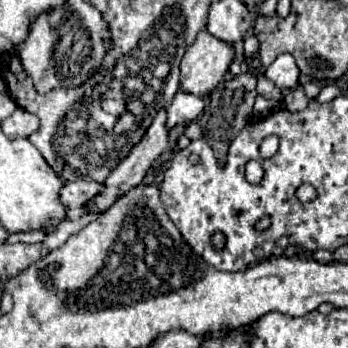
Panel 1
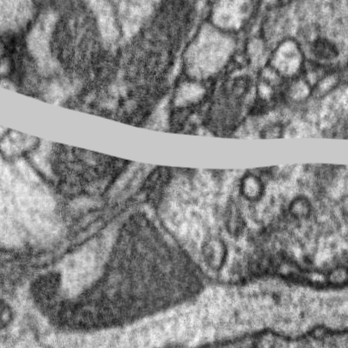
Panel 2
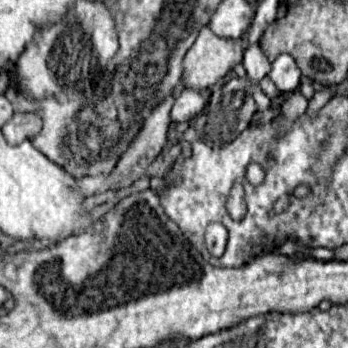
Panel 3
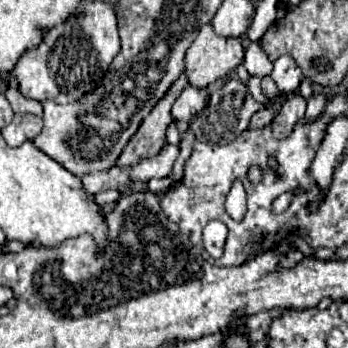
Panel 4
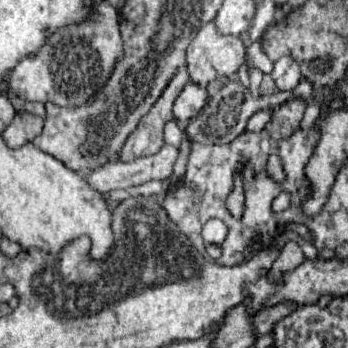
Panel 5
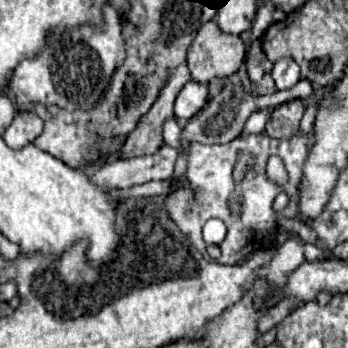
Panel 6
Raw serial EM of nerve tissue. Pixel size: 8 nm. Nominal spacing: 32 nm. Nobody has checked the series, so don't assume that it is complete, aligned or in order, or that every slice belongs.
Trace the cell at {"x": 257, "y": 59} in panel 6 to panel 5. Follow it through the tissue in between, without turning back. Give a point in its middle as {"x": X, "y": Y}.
{"x": 256, "y": 76}

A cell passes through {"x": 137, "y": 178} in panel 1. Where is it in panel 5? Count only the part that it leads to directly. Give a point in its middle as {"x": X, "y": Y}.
{"x": 148, "y": 140}

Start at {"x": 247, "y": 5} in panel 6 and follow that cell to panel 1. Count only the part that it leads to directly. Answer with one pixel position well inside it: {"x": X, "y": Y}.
{"x": 230, "y": 19}

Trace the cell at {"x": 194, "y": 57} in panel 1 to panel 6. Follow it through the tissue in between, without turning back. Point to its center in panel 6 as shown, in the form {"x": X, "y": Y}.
{"x": 213, "y": 53}

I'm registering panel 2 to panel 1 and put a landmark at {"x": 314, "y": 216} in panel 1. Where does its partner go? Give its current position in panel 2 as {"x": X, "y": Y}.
{"x": 309, "y": 236}

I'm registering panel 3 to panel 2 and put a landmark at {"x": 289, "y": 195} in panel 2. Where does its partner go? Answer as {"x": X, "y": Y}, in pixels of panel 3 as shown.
{"x": 292, "y": 180}

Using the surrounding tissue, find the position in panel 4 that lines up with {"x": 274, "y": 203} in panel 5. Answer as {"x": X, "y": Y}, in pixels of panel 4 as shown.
{"x": 274, "y": 203}

